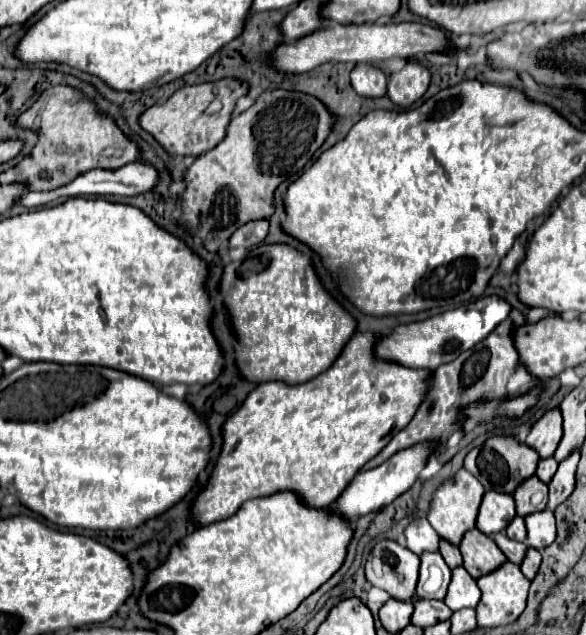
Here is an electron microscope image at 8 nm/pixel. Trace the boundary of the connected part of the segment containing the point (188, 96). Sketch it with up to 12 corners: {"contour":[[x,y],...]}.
{"contour":[[216,81],[178,89],[140,117],[168,153],[198,155],[226,135],[246,81]]}

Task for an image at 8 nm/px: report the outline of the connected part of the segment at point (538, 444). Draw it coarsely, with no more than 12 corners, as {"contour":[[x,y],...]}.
{"contour":[[558,409],[534,423],[526,445],[546,459],[562,439]]}

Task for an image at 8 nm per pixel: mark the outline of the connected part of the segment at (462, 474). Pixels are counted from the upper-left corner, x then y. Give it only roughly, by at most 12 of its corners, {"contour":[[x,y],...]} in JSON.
{"contour":[[466,469],[434,493],[428,521],[458,547],[484,487]]}

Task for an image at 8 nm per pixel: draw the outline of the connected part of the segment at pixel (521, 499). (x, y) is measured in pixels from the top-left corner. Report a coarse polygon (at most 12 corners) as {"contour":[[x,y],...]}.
{"contour":[[526,479],[514,493],[516,513],[528,517],[548,505],[548,487]]}

